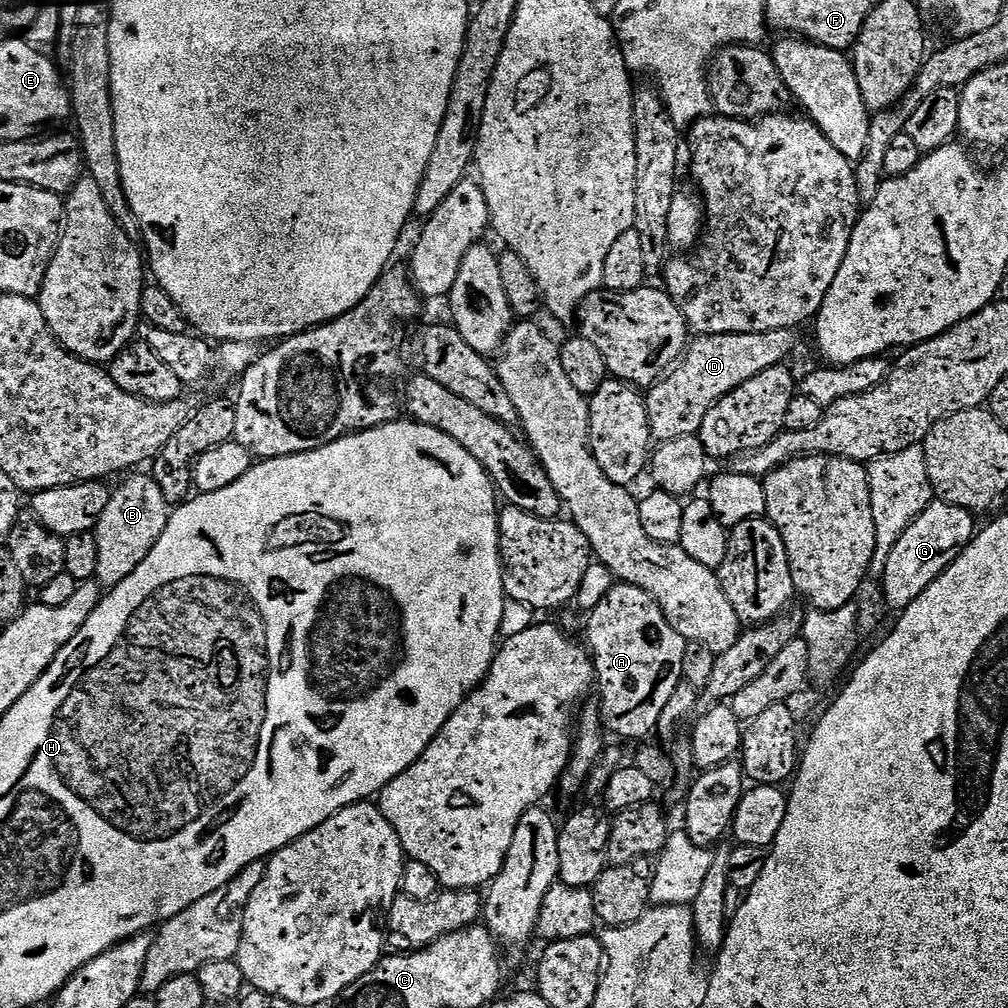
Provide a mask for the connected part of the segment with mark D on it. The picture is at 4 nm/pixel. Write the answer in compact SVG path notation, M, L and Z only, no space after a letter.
M793 329L762 331L755 334L718 334L717 336L696 336L689 343L678 363L667 374L660 377L644 396L646 414L650 420L653 441L659 442L670 438L695 436L699 433L706 414L723 396L730 394L742 383L756 377L762 370L784 364L796 346L797 333Z

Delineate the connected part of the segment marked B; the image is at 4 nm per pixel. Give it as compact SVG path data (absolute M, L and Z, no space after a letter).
M129 475L124 485L120 489L113 491L106 502L106 510L102 510L100 521L96 523L94 529L96 541L98 542L98 570L95 579L99 581L105 589L111 590L116 585L121 584L150 554L150 550L158 542L162 530L166 530L170 506L166 498L162 498L162 490L158 490L158 482L152 480L151 475L144 476Z

